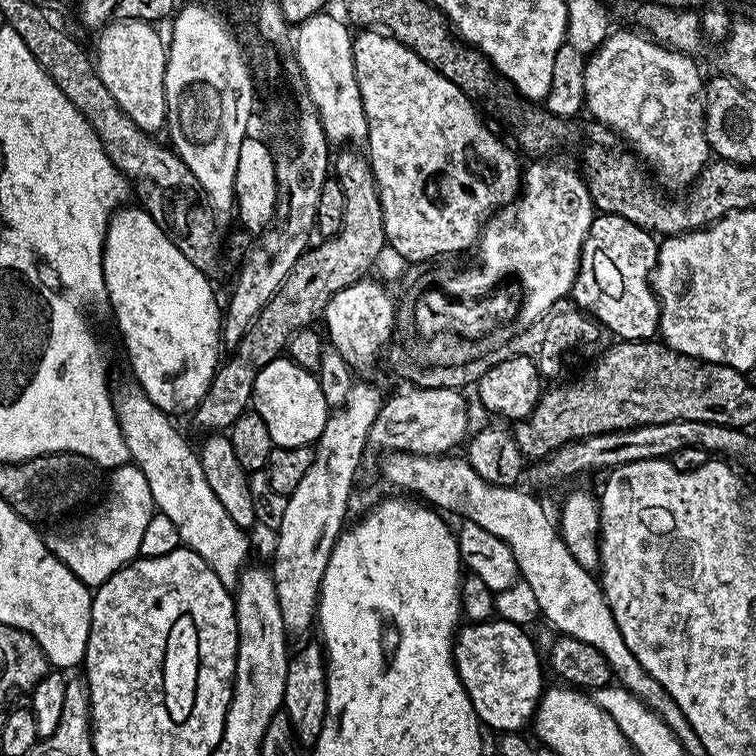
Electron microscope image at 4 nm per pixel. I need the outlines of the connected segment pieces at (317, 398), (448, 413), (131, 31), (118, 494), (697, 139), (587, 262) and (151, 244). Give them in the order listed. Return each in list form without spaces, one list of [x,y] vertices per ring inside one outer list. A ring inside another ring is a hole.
[[[291,358],[275,360],[262,369],[254,382],[251,407],[266,422],[266,430],[270,430],[277,448],[315,445],[330,413],[317,373],[298,366]]]
[[[405,387],[405,392],[388,396],[378,410],[377,420],[369,430],[368,444],[394,452],[409,452],[415,456],[448,454],[469,435],[468,404],[454,389]]]
[[[137,20],[108,21],[99,29],[100,41],[94,51],[96,73],[102,78],[106,90],[114,97],[114,102],[143,132],[156,134],[165,127],[168,119],[168,103],[164,93],[164,75],[168,50],[165,37],[160,37],[156,24],[147,24]]]
[[[129,462],[109,476],[112,477],[108,480],[108,497],[89,516],[82,517],[73,532],[52,532],[46,536],[48,549],[93,590],[105,584],[119,568],[140,556],[146,522],[150,522],[154,515],[150,486],[140,468]]]
[[[613,31],[587,57],[584,66],[584,108],[598,123],[613,128],[665,189],[684,190],[710,162],[710,149],[704,129],[706,80],[700,77],[700,68],[692,61],[695,59],[691,55],[657,44],[643,31],[635,31]]]
[[[597,215],[580,251],[580,265],[570,299],[583,313],[596,320],[602,329],[612,331],[621,341],[653,339],[660,331],[660,303],[656,301],[656,289],[651,281],[652,273],[656,271],[657,247],[657,237],[634,222],[621,216]]]
[[[121,207],[112,216],[104,236],[104,291],[116,315],[116,328],[128,351],[128,364],[136,375],[135,383],[158,406],[158,410],[173,418],[195,412],[202,402],[216,369],[222,363],[222,304],[216,301],[209,277],[194,262],[182,255],[182,250],[150,218],[143,207]]]

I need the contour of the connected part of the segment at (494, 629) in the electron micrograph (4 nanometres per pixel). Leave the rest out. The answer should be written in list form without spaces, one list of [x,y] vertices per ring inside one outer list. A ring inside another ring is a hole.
[[[493,618],[477,624],[465,623],[454,637],[452,659],[456,661],[462,686],[474,706],[481,725],[485,729],[493,728],[496,734],[520,732],[527,724],[529,727],[530,721],[536,715],[536,707],[540,705],[540,698],[546,691],[541,653],[540,656],[536,653],[535,642],[524,632],[527,631],[521,625],[509,620]]]

